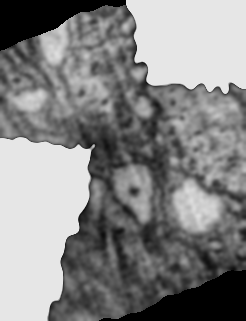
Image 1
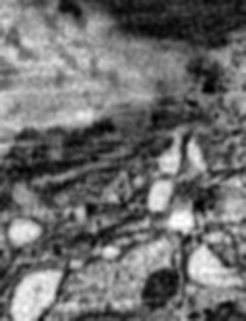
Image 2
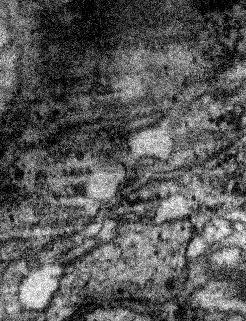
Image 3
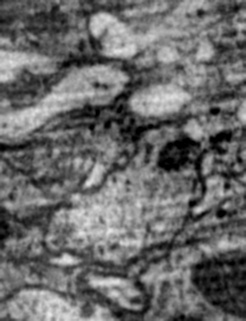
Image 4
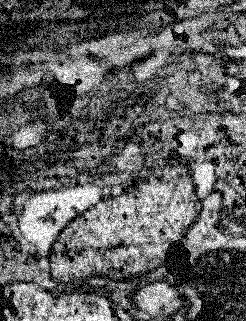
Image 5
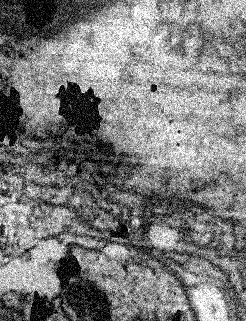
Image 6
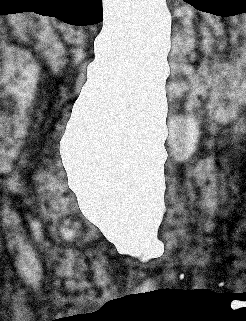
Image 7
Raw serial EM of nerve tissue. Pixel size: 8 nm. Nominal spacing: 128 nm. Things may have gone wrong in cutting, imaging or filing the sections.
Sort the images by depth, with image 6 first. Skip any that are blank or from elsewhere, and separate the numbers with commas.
6, 2, 3, 1, 5, 4, 7

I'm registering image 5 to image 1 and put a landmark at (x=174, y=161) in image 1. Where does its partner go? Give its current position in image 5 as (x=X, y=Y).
(x=108, y=209)

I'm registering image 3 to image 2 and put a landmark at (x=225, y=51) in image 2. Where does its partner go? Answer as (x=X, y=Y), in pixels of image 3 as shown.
(x=223, y=49)

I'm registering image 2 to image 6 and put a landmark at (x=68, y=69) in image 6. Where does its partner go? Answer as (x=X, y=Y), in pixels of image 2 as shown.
(x=178, y=70)

